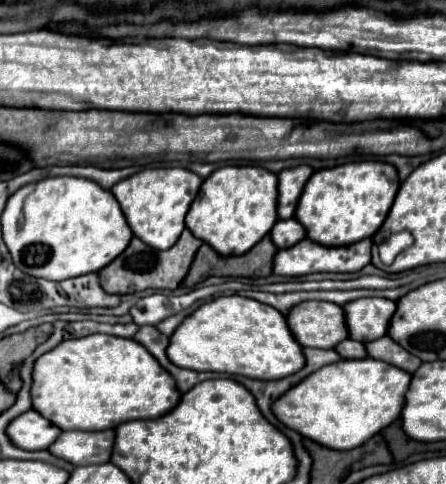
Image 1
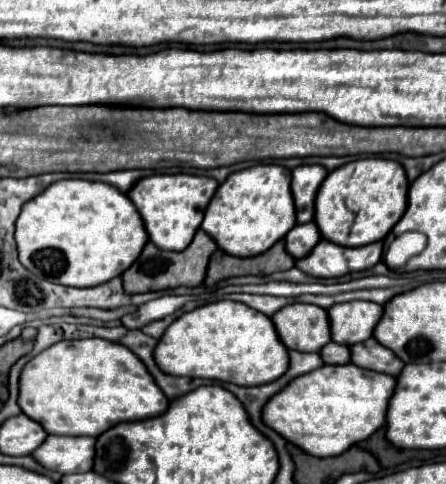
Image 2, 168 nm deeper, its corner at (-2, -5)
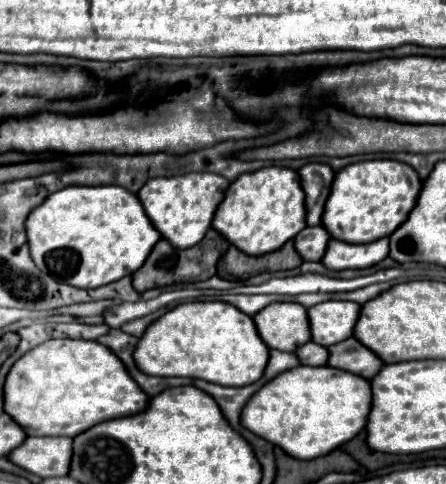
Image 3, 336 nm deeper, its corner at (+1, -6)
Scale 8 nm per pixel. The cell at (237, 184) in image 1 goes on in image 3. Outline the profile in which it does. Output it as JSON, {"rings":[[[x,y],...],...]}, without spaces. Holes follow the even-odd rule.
{"rings":[[[262,167],[254,173],[240,175],[220,203],[212,227],[248,255],[264,255],[280,249],[306,227],[304,191],[298,171],[288,167]]]}

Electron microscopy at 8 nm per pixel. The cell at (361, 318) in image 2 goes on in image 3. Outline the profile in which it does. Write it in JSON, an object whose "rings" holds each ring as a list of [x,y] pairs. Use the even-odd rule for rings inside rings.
{"rings":[[[324,301],[308,309],[308,321],[312,341],[330,347],[352,337],[352,329],[358,321],[360,305],[352,301]]]}

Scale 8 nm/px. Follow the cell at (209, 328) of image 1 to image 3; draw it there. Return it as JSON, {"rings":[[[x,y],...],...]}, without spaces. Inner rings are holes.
{"rings":[[[222,301],[182,303],[156,319],[140,337],[134,349],[134,361],[142,373],[158,377],[196,377],[224,387],[242,387],[258,381],[268,363],[268,347],[262,343],[250,315]]]}

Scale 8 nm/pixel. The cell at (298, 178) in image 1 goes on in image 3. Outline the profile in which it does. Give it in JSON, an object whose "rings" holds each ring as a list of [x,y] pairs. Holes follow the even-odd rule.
{"rings":[[[306,163],[300,171],[302,189],[306,193],[306,211],[308,225],[322,225],[324,203],[330,195],[330,185],[334,179],[334,169],[326,163]]]}

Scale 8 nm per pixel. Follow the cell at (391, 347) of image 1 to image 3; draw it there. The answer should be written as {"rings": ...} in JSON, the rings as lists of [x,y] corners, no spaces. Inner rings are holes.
{"rings":[[[350,337],[328,347],[328,365],[370,379],[370,375],[374,375],[382,367],[382,361],[372,355],[370,349]]]}

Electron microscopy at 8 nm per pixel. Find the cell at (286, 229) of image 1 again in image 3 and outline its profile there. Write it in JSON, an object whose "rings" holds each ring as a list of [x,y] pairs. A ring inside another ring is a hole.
{"rings":[[[306,227],[296,235],[296,251],[300,251],[304,261],[320,261],[326,253],[330,233],[324,227]]]}

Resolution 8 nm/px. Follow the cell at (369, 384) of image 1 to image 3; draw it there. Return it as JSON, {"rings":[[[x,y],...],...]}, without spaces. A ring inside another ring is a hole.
{"rings":[[[298,365],[282,371],[258,389],[242,407],[240,423],[254,435],[278,445],[296,459],[316,459],[350,441],[364,429],[372,401],[368,381],[328,365]]]}

